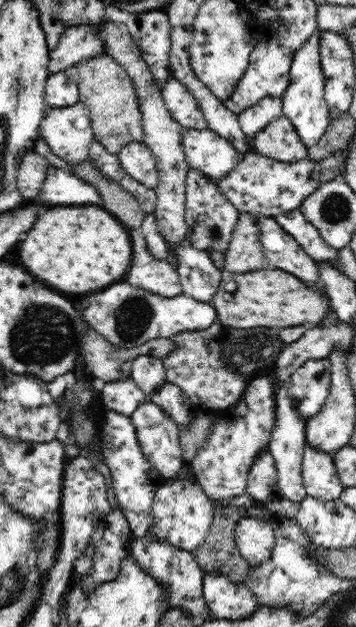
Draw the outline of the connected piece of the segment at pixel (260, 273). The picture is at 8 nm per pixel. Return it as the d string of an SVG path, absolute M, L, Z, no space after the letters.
M223 268L219 288L209 300L215 307L219 322L237 329L254 329L255 327L282 329L285 327L307 324L316 326L333 314L329 295L323 286L309 287L295 275L283 270L263 268L251 272L233 274Z

